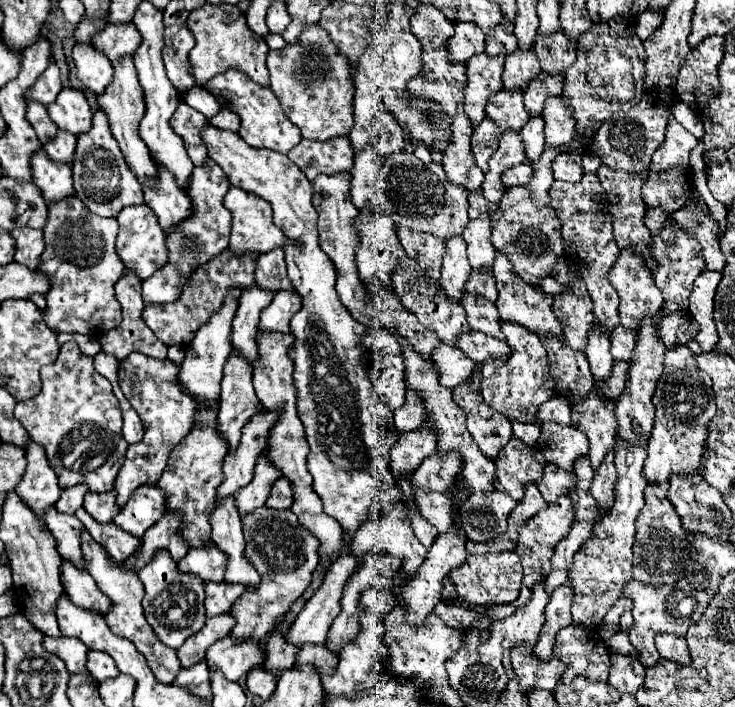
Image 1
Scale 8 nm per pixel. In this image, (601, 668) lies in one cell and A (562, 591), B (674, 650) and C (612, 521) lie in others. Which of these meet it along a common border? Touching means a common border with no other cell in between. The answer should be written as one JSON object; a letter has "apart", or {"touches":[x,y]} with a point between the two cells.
{"A":{"touches":[556,635]},"B":"apart","C":{"touches":[583,626]}}

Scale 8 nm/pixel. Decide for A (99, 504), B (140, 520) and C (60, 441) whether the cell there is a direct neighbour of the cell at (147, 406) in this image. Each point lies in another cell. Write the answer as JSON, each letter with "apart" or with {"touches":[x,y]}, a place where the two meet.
{"A":{"touches":[116,499]},"B":{"touches":[135,490]},"C":{"touches":[121,466]}}

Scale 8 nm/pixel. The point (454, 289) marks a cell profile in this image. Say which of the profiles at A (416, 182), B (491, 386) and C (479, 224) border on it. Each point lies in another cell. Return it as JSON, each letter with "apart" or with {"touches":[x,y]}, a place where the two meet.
{"A":{"touches":[453,237]},"B":"apart","C":{"touches":[466,253]}}

